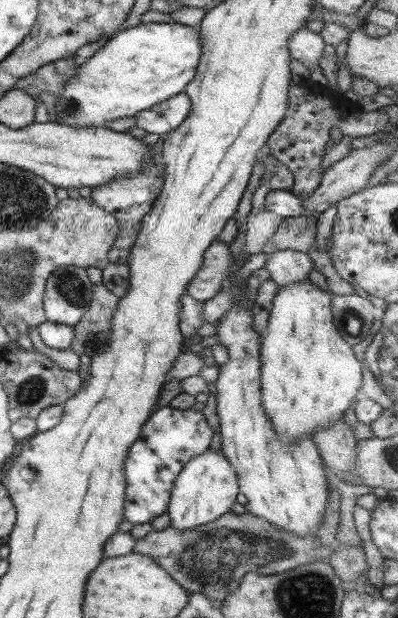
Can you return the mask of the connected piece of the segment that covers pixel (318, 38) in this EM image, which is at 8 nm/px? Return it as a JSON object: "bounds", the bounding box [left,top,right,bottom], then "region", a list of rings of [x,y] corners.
{"bounds":[288,28,326,68],"region":[[[307,28],[294,33],[288,45],[290,55],[307,68],[318,65],[318,59],[322,57],[322,52],[326,47],[323,37],[318,32]]]}

